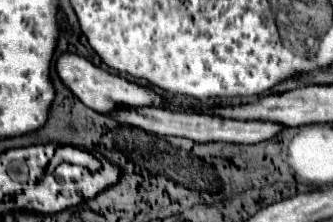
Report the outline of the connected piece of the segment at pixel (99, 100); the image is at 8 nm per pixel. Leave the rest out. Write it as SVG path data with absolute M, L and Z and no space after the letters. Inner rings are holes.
M62 53L56 61L56 73L60 77L60 81L90 109L98 111L98 113L106 113L106 111L114 111L122 105L130 105L130 107L162 107L162 99L158 95L154 95L152 91L148 91L146 87L140 87L136 83L130 83L114 73L108 73L96 65L92 65L88 59L76 55L76 53Z

